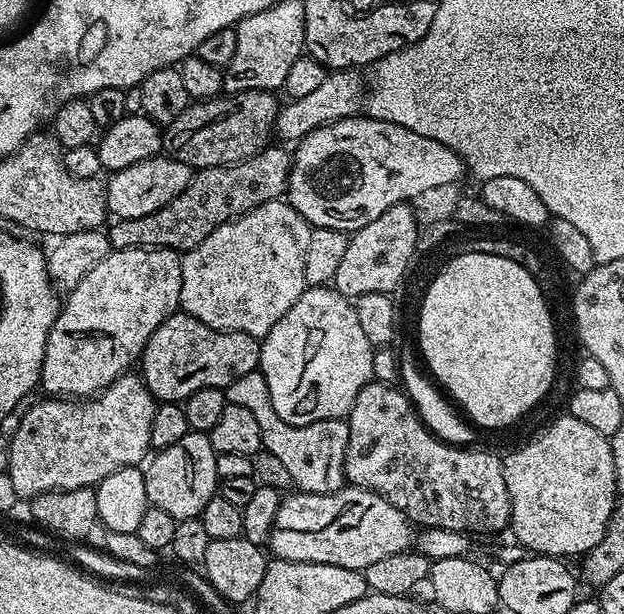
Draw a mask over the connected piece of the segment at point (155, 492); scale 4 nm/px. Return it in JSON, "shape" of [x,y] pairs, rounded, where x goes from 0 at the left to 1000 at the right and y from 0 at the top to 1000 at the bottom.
{"shape":[[[306,702],[287,721],[250,733],[229,764],[239,821],[255,826],[255,832],[268,832],[282,849],[321,844],[325,826],[351,803],[348,741],[329,702]]]}

